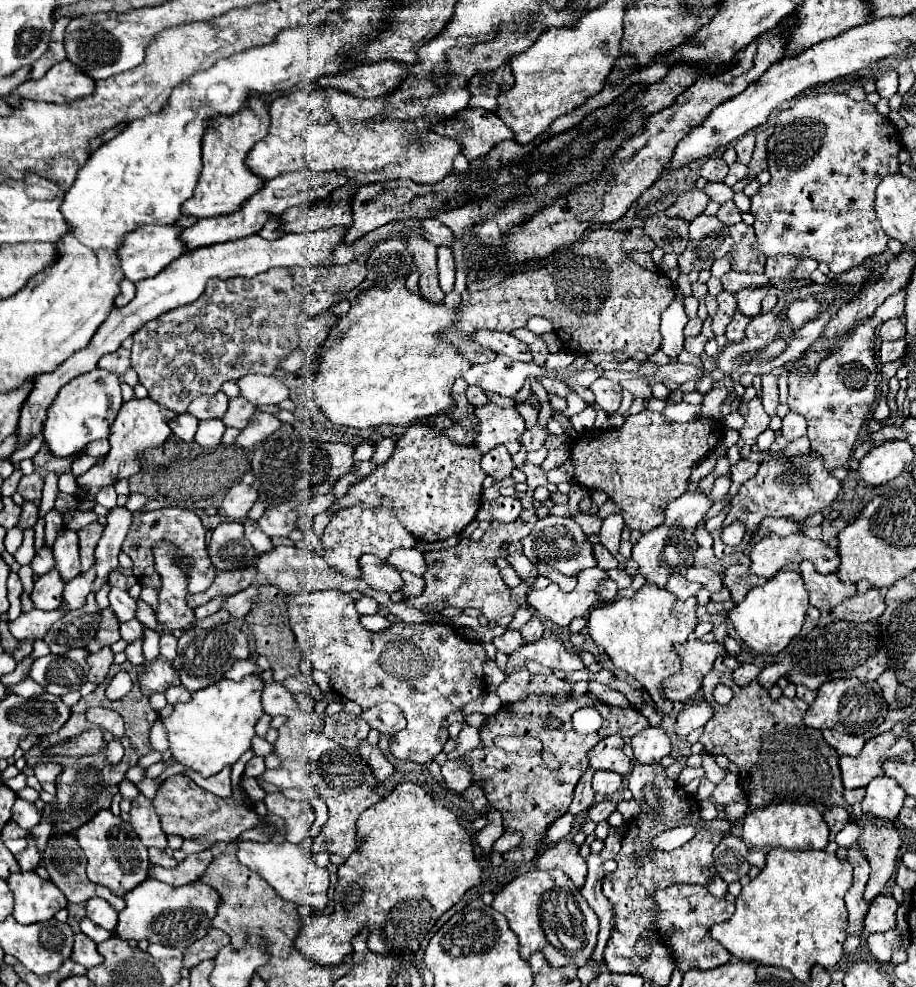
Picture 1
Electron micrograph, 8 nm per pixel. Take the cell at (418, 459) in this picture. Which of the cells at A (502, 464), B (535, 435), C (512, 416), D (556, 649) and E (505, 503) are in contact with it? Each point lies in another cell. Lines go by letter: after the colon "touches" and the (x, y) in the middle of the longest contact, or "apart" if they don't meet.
A: touches (481, 466)
B: apart
C: touches (478, 448)
D: apart
E: touches (477, 510)

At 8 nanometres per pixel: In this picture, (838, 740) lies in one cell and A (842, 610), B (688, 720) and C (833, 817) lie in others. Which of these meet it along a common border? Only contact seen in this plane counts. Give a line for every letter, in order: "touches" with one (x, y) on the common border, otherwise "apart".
A: apart
B: apart
C: apart

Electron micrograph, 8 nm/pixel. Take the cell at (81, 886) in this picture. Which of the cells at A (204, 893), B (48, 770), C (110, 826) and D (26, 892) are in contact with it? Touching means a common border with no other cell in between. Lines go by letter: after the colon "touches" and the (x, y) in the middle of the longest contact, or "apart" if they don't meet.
A: touches (124, 905)
B: apart
C: touches (86, 871)
D: touches (60, 890)

